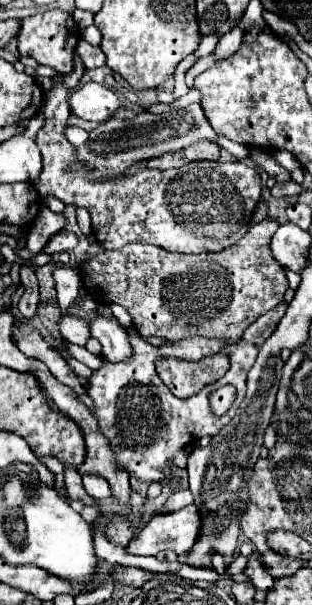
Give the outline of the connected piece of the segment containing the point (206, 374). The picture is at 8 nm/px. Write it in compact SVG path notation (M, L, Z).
M214 355L198 363L186 363L180 359L160 359L156 369L168 389L180 397L188 399L204 389L208 383L218 381L228 369L226 355Z

